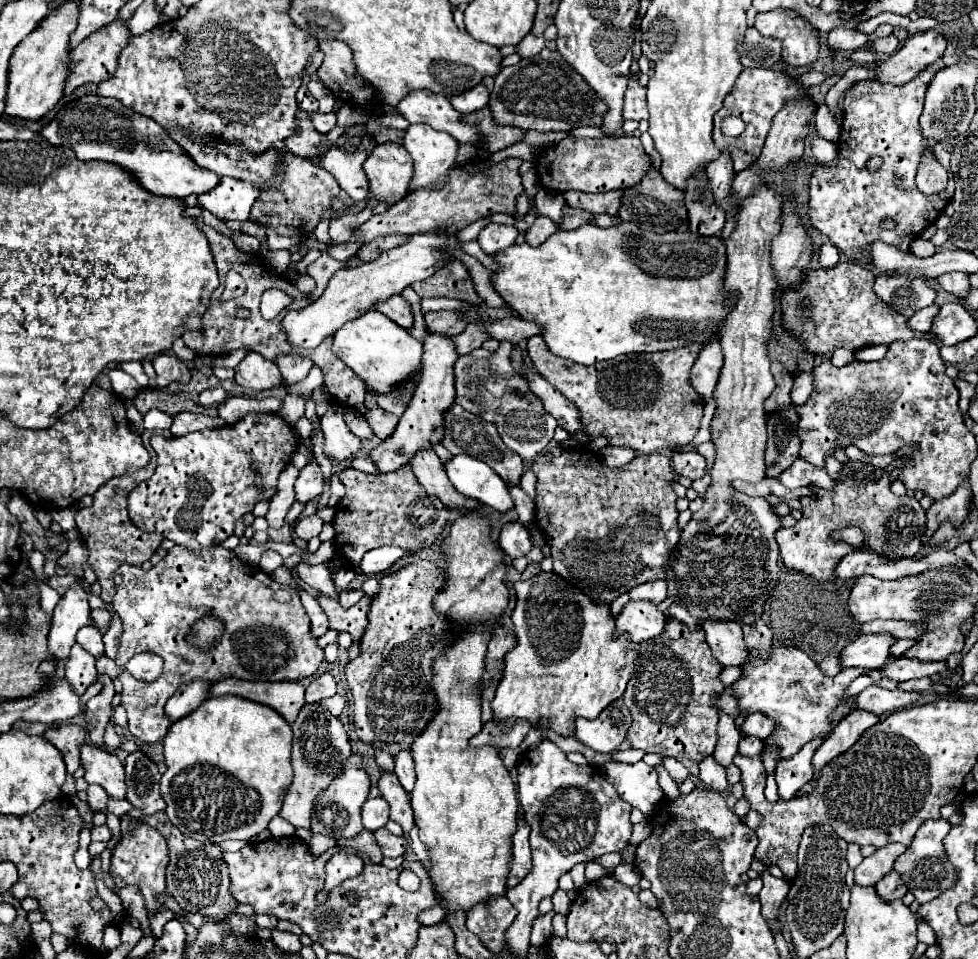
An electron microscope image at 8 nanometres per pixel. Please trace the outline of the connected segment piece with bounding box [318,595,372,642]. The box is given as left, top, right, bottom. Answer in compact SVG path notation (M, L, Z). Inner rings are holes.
M365 595L354 606L348 608L342 608L340 602L332 602L328 596L318 596L318 604L322 606L322 610L326 612L328 620L330 620L330 628L332 630L346 630L352 634L352 640L354 642L360 642L364 630L366 630L366 612L370 607L372 599Z

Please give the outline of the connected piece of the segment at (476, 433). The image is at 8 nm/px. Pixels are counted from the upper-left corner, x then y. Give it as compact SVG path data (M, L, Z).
M452 404L444 412L442 444L450 450L450 454L468 454L468 456L474 456L478 460L484 460L506 482L512 482L512 484L520 482L520 476L522 476L522 470L524 470L522 468L522 458L502 444L502 438L500 438L500 434L498 434L494 424L484 422L480 416L470 414L468 410L464 410L458 404Z

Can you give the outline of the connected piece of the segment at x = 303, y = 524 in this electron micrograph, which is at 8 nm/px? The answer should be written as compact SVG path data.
M318 514L306 516L306 518L302 518L302 520L296 524L296 536L308 542L310 538L314 538L314 536L320 534L322 526L324 526L324 522L318 518Z

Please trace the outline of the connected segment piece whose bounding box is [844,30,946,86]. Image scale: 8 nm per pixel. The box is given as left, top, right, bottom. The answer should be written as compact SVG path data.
M926 30L926 32L916 32L914 36L910 36L902 46L900 50L896 50L892 56L888 56L886 60L880 60L880 62L874 62L874 64L868 64L868 66L862 66L862 64L854 64L848 68L848 72L844 74L844 80L846 82L860 82L860 80L878 80L880 84L908 84L914 76L918 76L928 64L936 62L942 54L944 54L944 48L946 48L946 38L942 34L938 34L936 30Z

